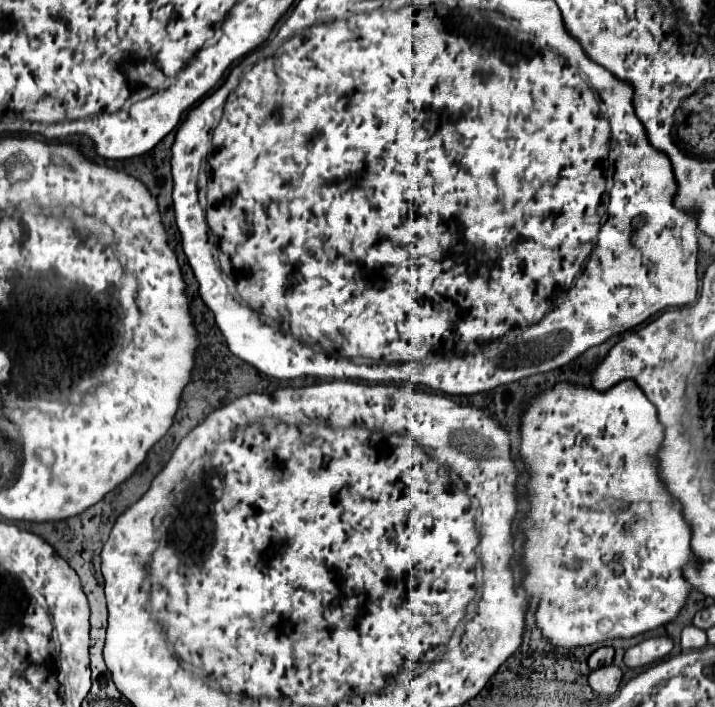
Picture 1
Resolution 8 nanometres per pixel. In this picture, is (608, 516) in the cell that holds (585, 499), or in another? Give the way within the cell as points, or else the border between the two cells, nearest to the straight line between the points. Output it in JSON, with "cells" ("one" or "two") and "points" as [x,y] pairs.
{"cells":"one","points":[[608,512]]}

